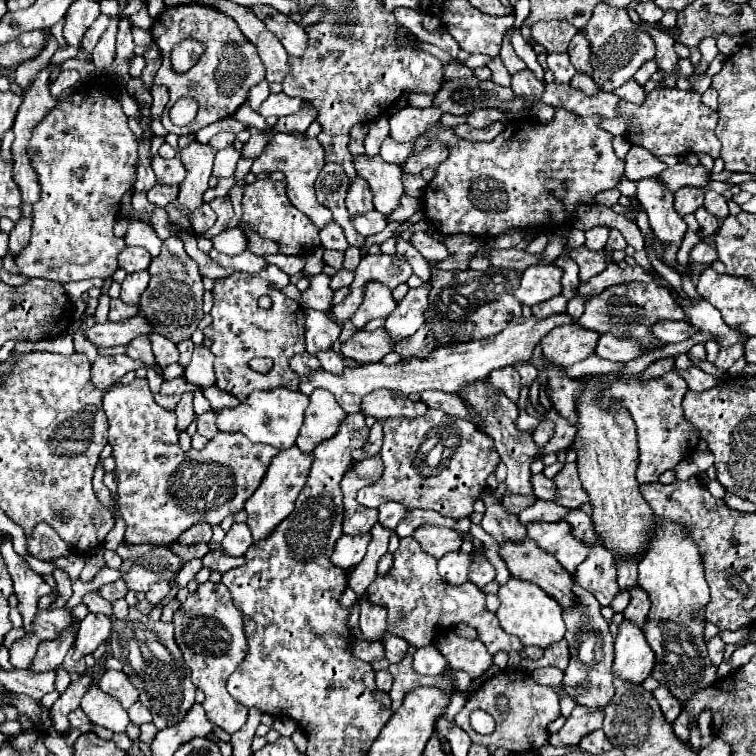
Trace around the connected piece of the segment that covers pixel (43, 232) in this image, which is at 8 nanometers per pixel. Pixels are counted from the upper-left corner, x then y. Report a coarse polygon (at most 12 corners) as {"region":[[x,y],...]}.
{"region":[[117,81],[33,129],[21,275],[105,279],[137,139]]}

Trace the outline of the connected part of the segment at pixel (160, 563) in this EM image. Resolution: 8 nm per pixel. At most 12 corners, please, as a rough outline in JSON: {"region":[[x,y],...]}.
{"region":[[171,547],[135,559],[125,583],[147,593],[161,579],[173,581],[183,559]]}

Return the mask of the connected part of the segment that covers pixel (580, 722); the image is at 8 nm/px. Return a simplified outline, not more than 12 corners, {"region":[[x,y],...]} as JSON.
{"region":[[577,705],[563,729],[549,737],[555,747],[575,745],[601,729],[603,709]]}

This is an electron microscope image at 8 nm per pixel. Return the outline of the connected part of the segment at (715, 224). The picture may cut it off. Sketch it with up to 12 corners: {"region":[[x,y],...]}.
{"region":[[695,211],[699,227],[705,237],[711,237],[719,229],[719,219],[705,211]]}

